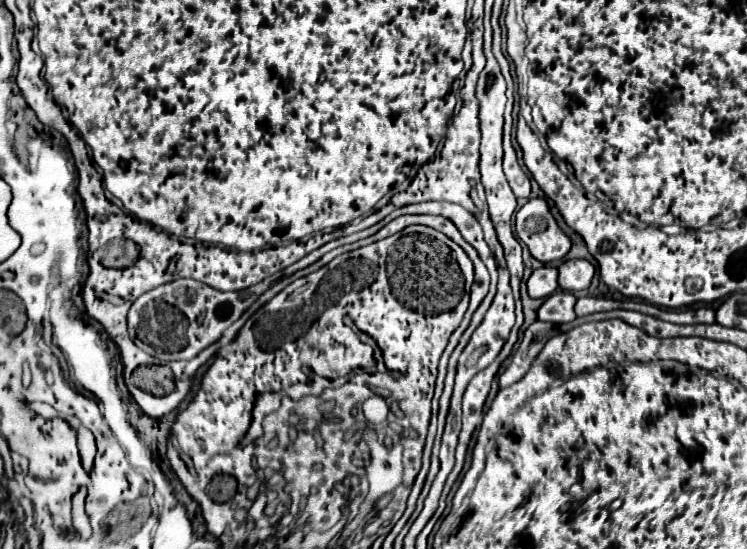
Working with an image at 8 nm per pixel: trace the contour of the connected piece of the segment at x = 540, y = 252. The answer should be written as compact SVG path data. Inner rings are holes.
M530 199L516 213L516 235L542 263L562 259L570 251L570 239L558 227L544 199Z

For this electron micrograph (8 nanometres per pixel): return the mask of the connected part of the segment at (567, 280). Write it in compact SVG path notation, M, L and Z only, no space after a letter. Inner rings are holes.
M570 259L558 267L558 273L560 273L558 275L560 289L582 291L582 289L588 289L594 275L594 267L586 259Z

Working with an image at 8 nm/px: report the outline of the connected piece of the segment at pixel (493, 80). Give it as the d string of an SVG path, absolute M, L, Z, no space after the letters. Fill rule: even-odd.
M486 25L484 31L484 55L488 57L486 67L482 69L476 85L476 99L480 101L480 131L482 131L482 143L480 143L480 173L482 173L482 185L486 189L486 201L490 209L490 217L512 217L516 209L516 197L504 177L502 171L502 159L504 159L504 149L502 149L502 125L504 125L504 105L506 105L506 81L500 73L500 65L494 59L492 51L492 27Z

